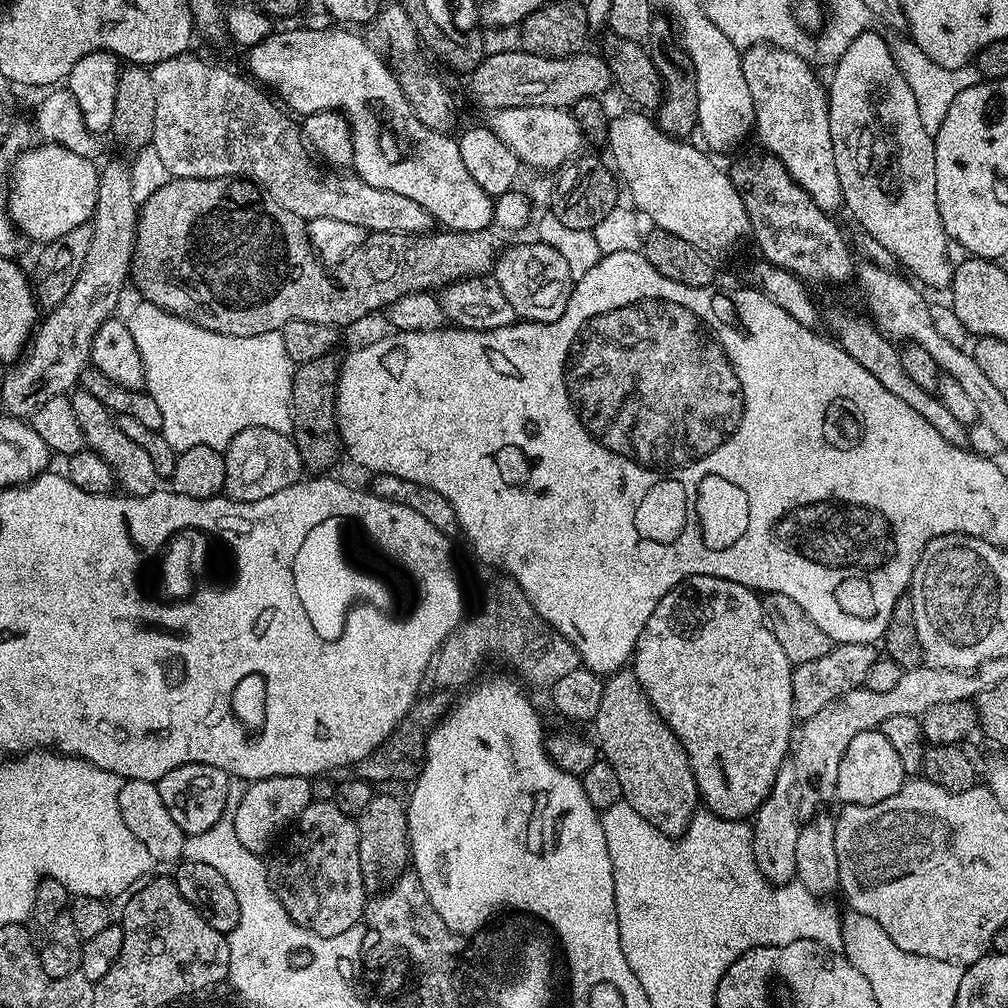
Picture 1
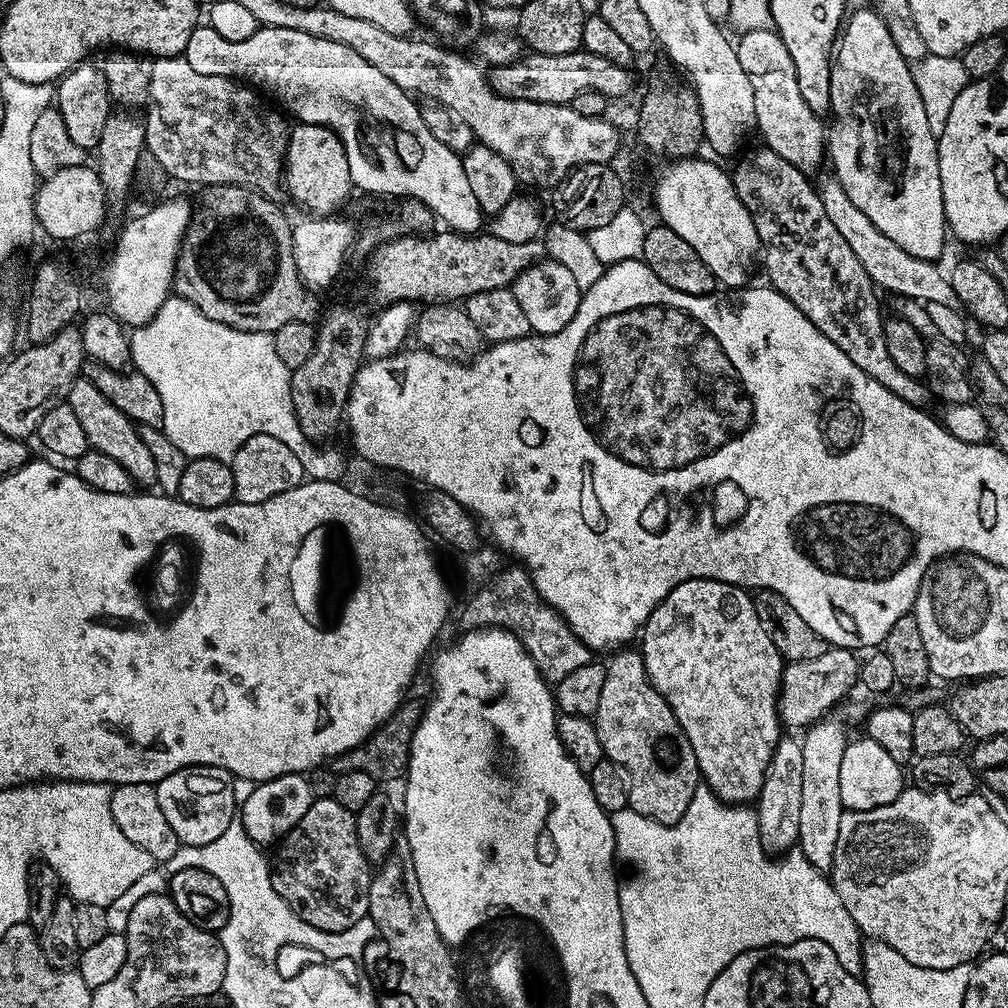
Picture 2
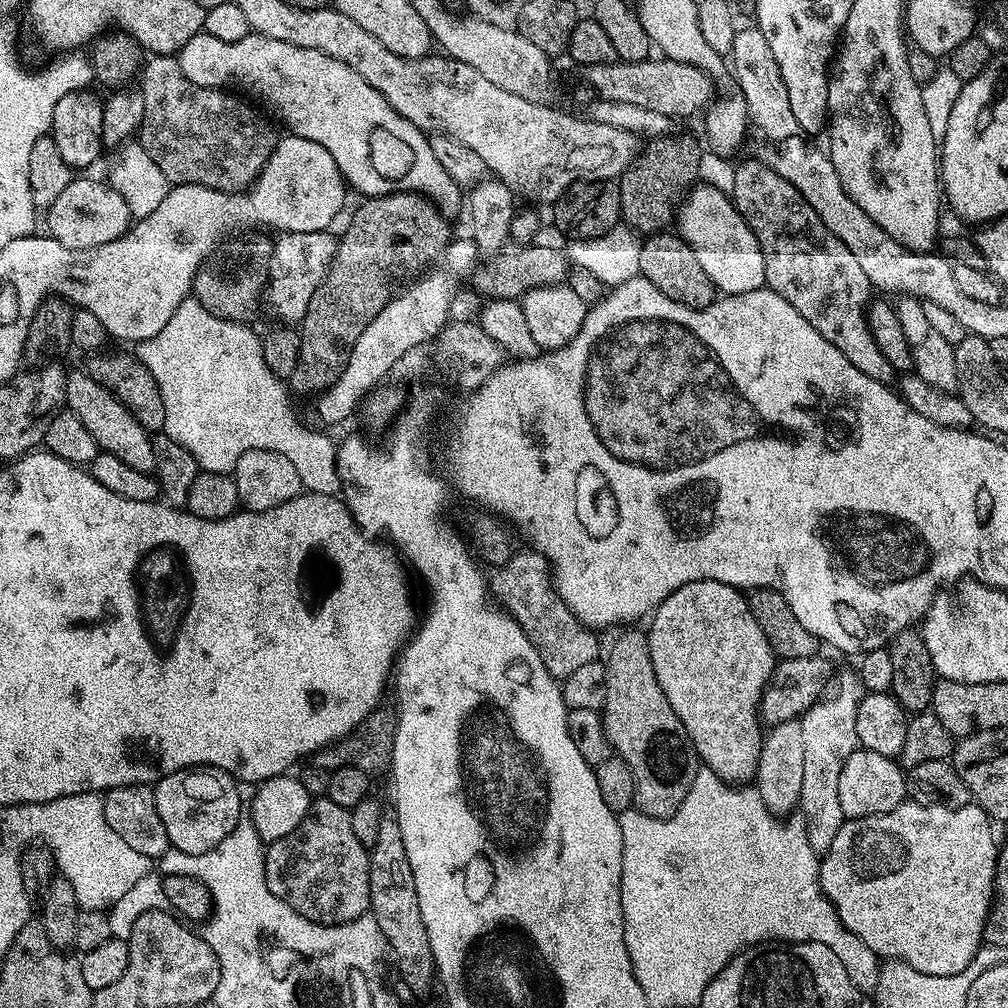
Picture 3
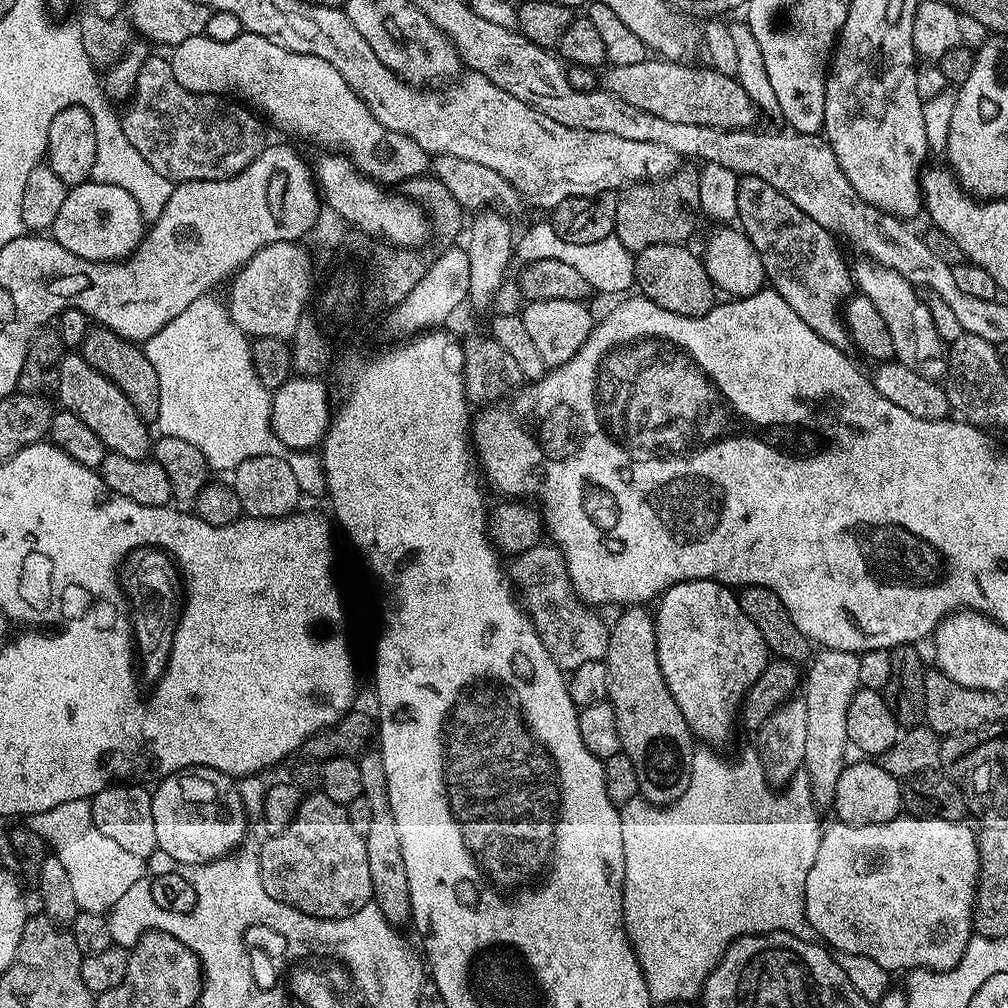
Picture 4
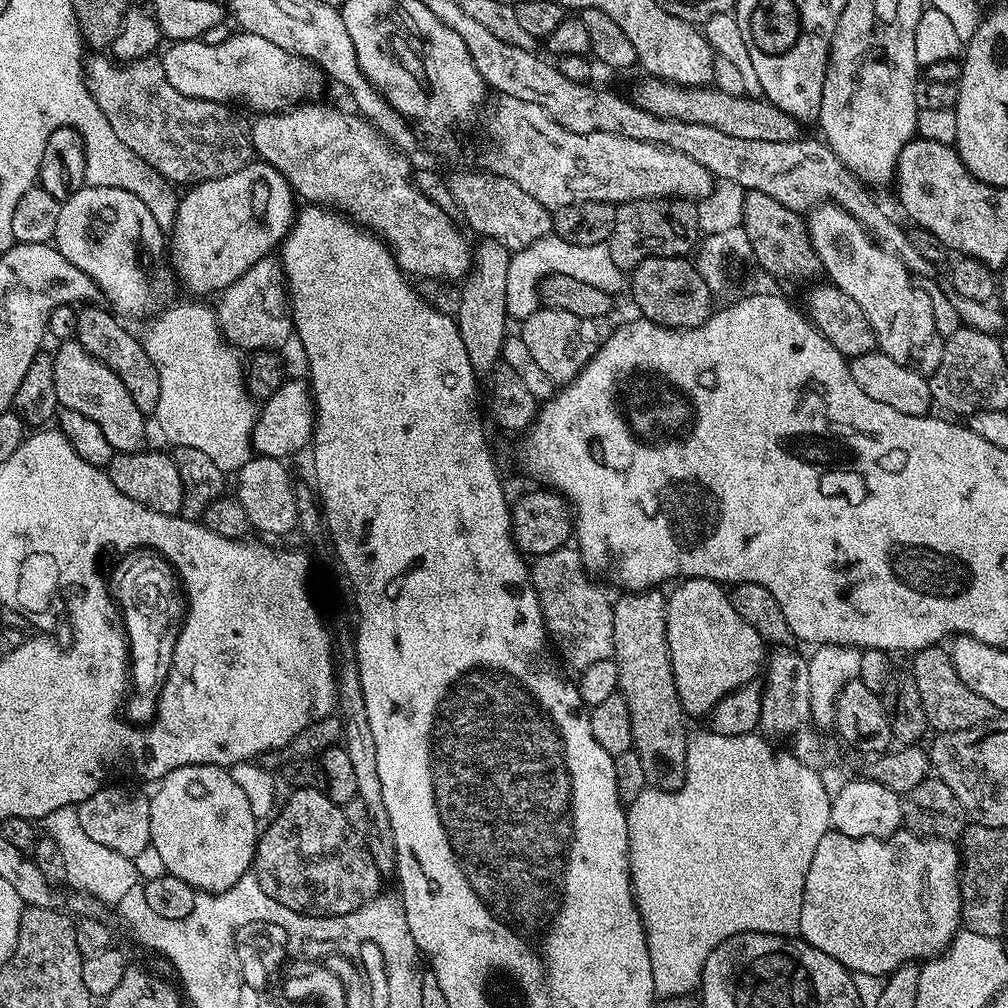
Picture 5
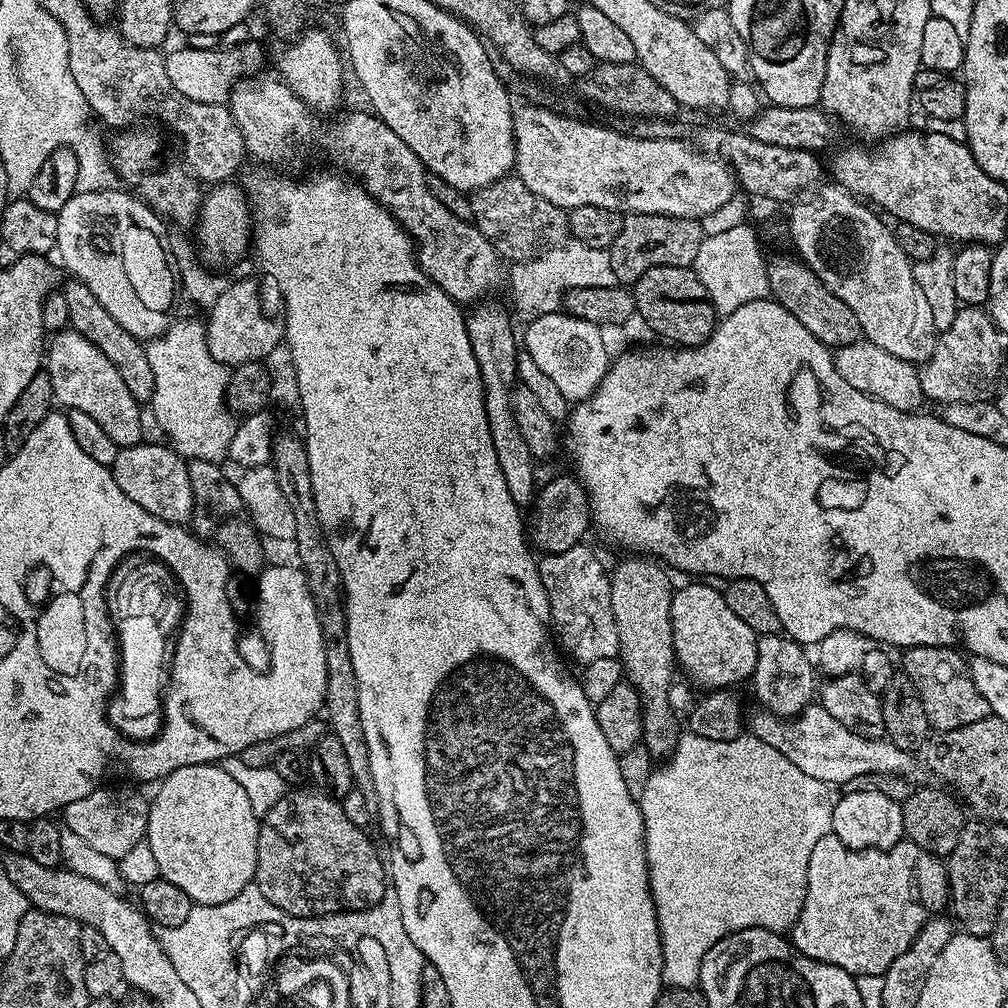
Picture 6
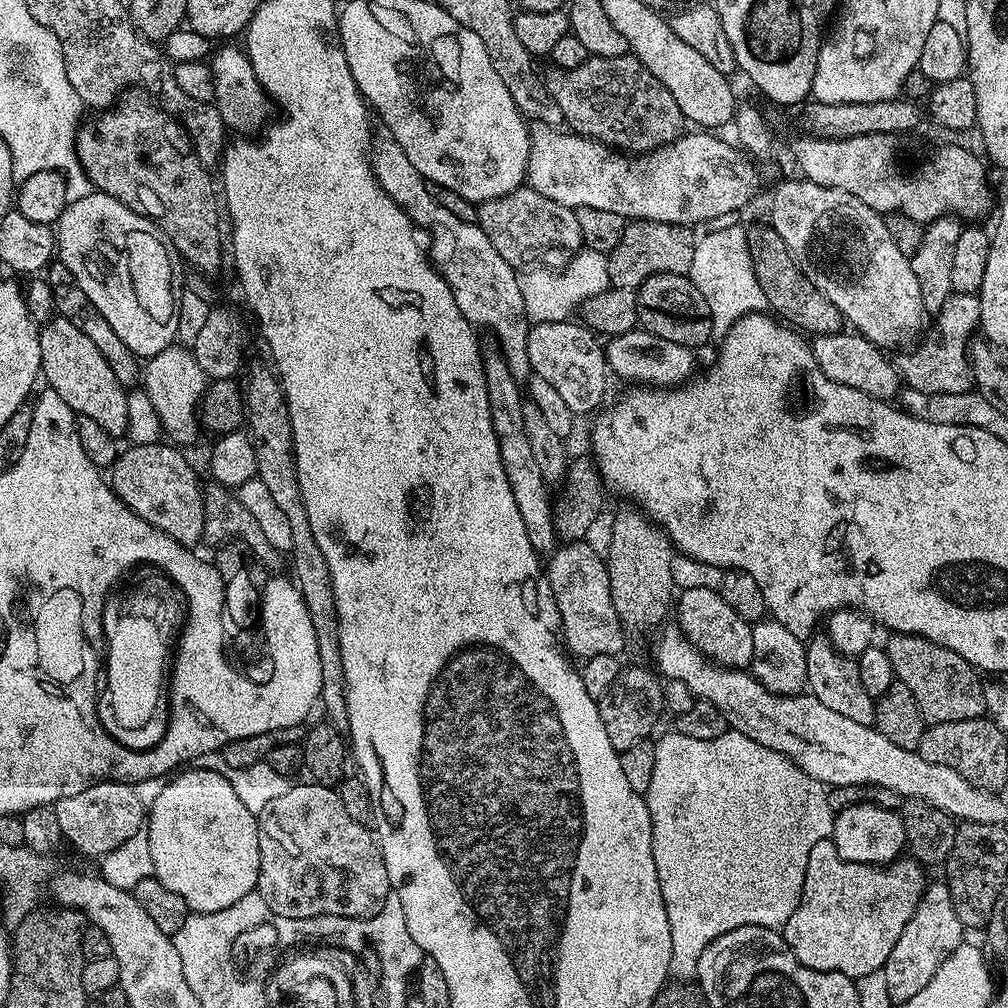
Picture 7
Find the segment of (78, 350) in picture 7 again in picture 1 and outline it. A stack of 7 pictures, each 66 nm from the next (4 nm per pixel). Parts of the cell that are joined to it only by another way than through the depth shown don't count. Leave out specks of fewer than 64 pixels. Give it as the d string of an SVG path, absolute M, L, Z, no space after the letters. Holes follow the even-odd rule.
M76 390L70 396L74 406L74 414L78 417L78 426L82 426L84 431L84 442L89 449L97 452L110 466L115 476L115 483L130 496L145 496L157 491L162 477L154 466L150 454L138 446L138 442L133 442L127 434L118 428L116 416L94 394L83 390Z

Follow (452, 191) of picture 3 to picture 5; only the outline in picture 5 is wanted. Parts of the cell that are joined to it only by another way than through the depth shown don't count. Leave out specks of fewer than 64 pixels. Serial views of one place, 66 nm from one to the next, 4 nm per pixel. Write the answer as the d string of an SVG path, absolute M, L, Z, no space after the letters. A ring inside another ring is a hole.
M237 31L226 42L217 45L207 45L202 39L177 40L163 49L164 56L159 57L162 70L166 74L166 82L178 90L178 94L186 94L190 98L199 100L218 100L221 102L236 102L241 100L244 104L256 109L256 112L271 114L281 111L293 102L304 102L309 98L316 98L320 92L320 76L322 72L317 65L303 56L295 56L292 52L282 50L282 46L274 46L266 38L258 38L258 34Z

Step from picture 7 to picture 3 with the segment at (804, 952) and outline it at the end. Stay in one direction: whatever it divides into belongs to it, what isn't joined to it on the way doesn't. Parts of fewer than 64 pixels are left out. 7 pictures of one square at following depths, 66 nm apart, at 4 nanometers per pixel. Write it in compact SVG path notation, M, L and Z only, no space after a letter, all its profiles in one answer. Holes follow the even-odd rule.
M905 802L886 814L874 814L873 816L858 818L857 820L845 819L844 825L838 830L838 834L834 838L834 842L830 842L830 850L823 853L822 859L820 860L820 889L824 891L825 896L828 897L828 901L835 906L838 918L844 924L844 929L846 929L847 932L853 932L853 934L862 942L866 942L866 946L870 946L870 950L874 950L877 956L884 960L900 960L904 964L914 966L914 970L918 970L922 974L949 976L950 974L958 974L962 970L966 970L966 966L970 966L970 962L974 959L976 953L981 951L982 941L984 939L984 923L988 917L988 910L992 907L992 888L996 885L996 858L998 855L998 843L996 844L995 838L992 837L991 826L993 827L993 825L990 823L990 817L980 809L979 804L969 802L962 808L953 808L943 802L928 803L932 804L911 804L911 802Z

